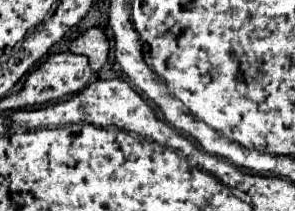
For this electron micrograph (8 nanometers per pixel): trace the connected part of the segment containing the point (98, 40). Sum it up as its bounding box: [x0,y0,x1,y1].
[71,27,109,71]

